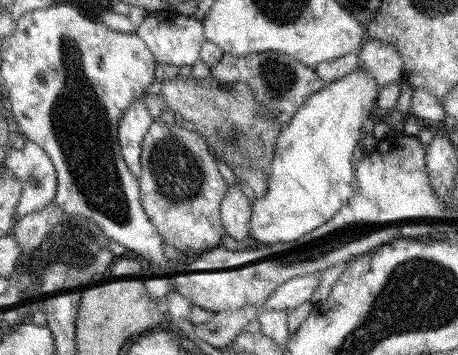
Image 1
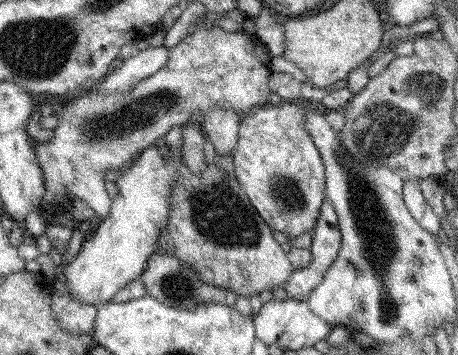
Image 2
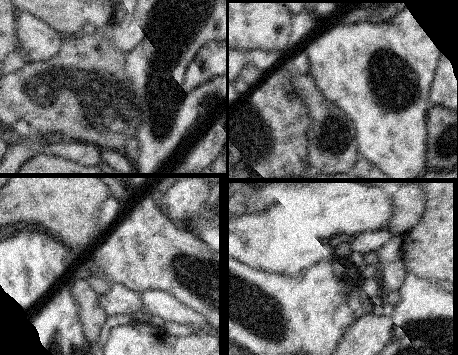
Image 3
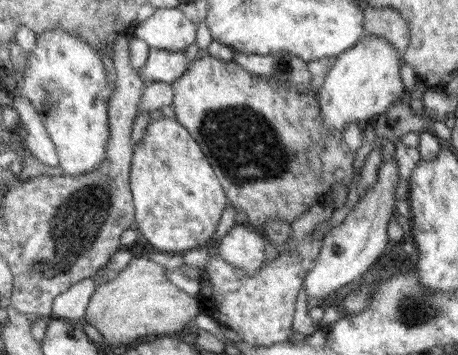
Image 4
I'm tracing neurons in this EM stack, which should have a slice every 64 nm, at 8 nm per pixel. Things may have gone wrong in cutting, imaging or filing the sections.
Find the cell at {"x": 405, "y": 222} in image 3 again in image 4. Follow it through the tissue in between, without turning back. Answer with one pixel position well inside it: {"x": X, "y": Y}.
{"x": 382, "y": 22}

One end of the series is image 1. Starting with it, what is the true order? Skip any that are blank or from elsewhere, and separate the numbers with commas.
1, 3, 2, 4

